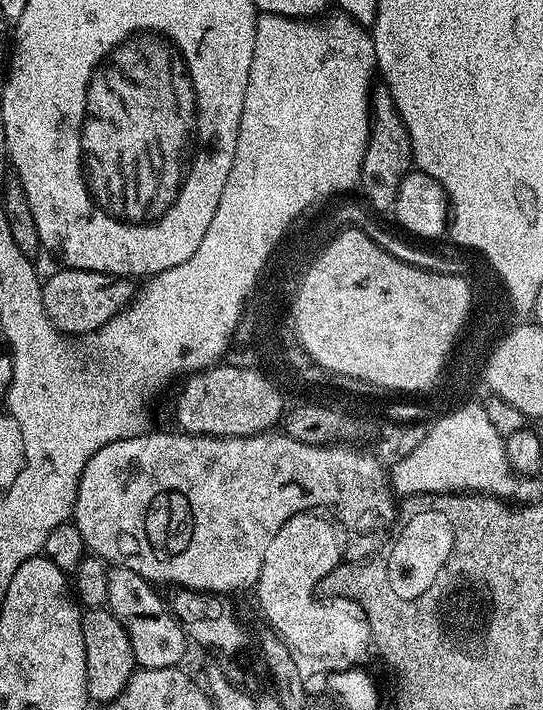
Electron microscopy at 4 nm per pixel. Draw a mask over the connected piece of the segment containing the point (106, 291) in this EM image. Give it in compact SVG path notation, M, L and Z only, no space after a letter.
M61 267L59 271L48 281L43 281L40 297L52 327L63 335L86 336L100 329L114 314L127 307L136 293L133 281L122 276L107 276L94 270L66 267Z

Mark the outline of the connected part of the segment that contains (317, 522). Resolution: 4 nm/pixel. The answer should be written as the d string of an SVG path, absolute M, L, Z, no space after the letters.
M314 512L300 513L288 519L279 528L278 533L270 540L270 545L266 548L262 570L259 571L259 578L254 585L259 610L270 624L269 629L285 644L296 666L297 674L304 682L320 674L329 676L336 672L361 667L366 664L364 662L372 654L372 635L369 623L366 622L365 611L356 602L344 597L320 602L324 604L316 602L318 598L315 592L320 580L330 570L339 567L342 560L337 529L334 524L332 526L320 516L323 515Z

